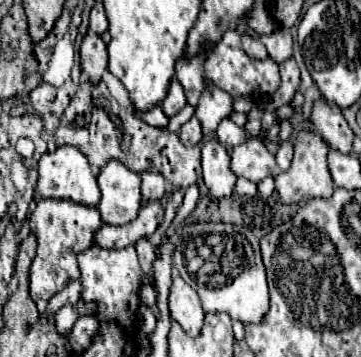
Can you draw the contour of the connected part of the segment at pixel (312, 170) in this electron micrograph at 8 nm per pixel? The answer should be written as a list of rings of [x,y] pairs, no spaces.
[[[301,131],[297,135],[295,157],[293,157],[289,171],[283,171],[275,177],[275,189],[279,191],[283,203],[299,203],[299,201],[307,201],[313,197],[329,199],[333,195],[335,185],[327,169],[327,155],[329,155],[329,145],[321,135],[315,135],[313,131]]]

